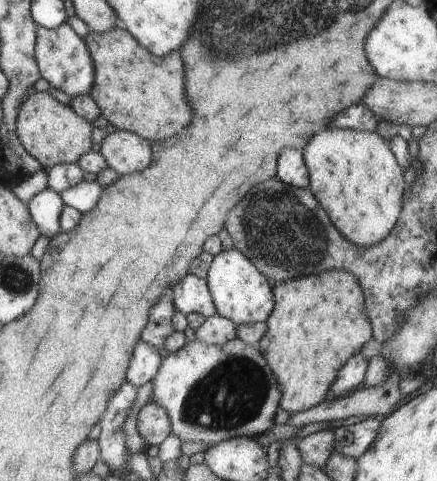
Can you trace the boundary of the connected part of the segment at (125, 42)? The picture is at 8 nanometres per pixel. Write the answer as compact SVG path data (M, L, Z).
M120 25L100 33L89 30L83 39L96 73L89 96L109 124L143 139L159 141L175 135L191 121L193 111L185 101L183 63L177 51L153 57Z

